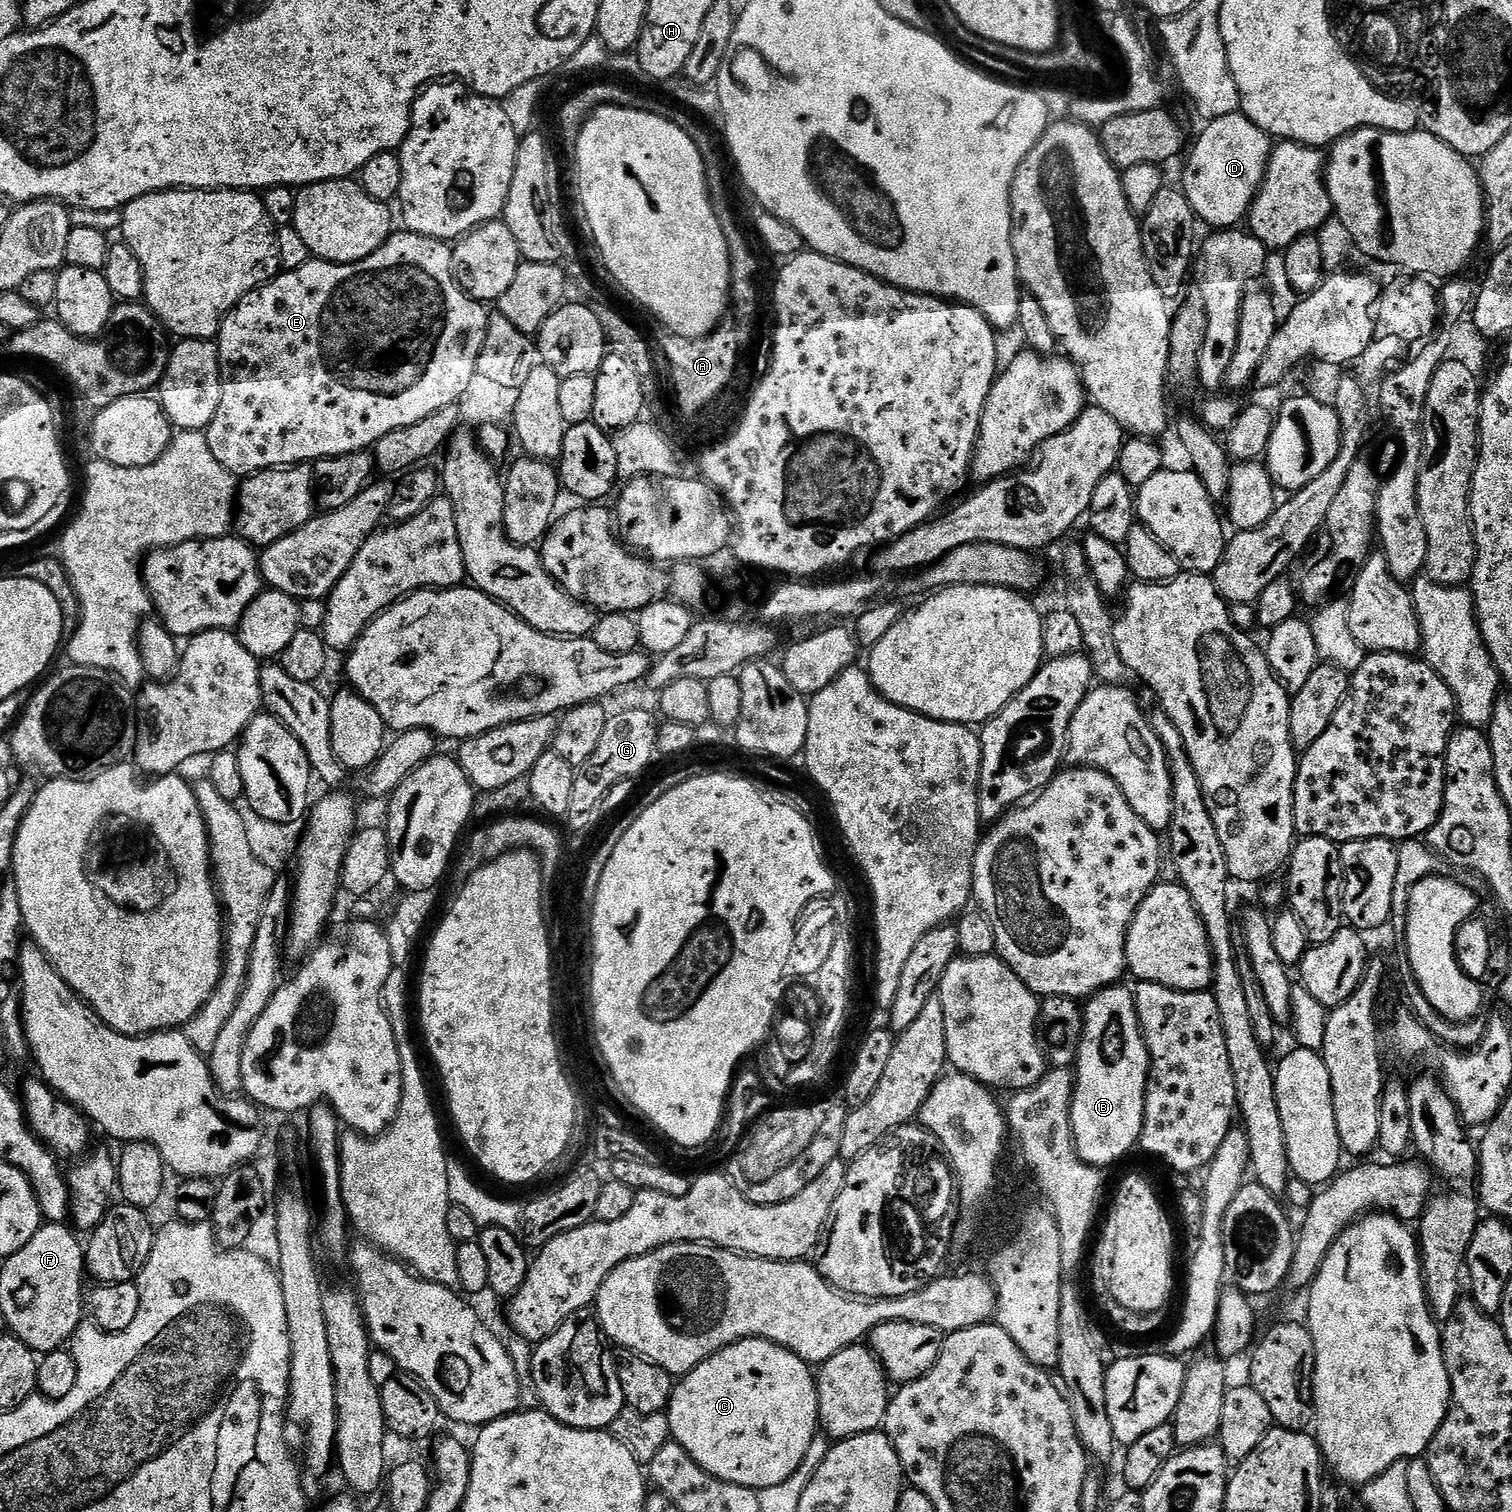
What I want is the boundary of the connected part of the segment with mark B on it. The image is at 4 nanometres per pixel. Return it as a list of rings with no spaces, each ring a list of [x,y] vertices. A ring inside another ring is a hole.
[[[1113,986],[1097,992],[1083,1005],[1084,1040],[1076,1055],[1076,1089],[1072,1095],[1072,1137],[1076,1152],[1095,1168],[1108,1170],[1140,1143],[1144,1125],[1144,1091],[1148,1085],[1148,1047],[1140,1032],[1136,997],[1131,987]]]

